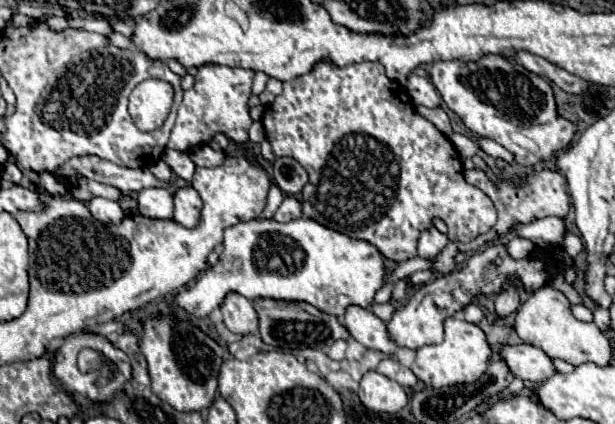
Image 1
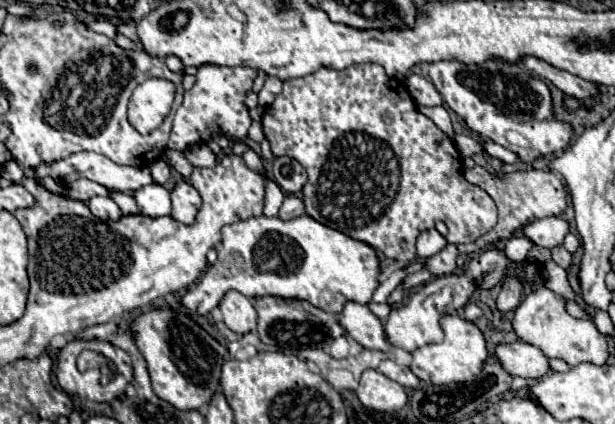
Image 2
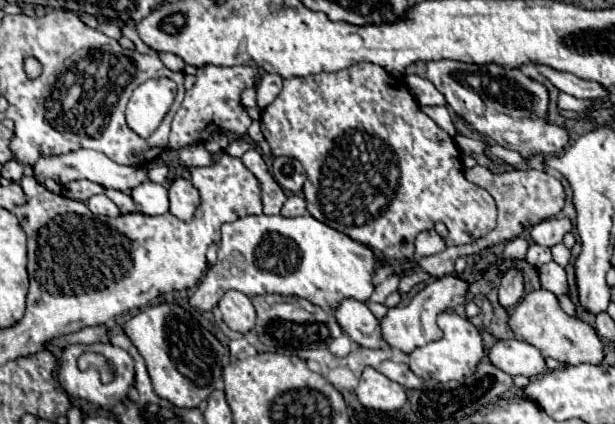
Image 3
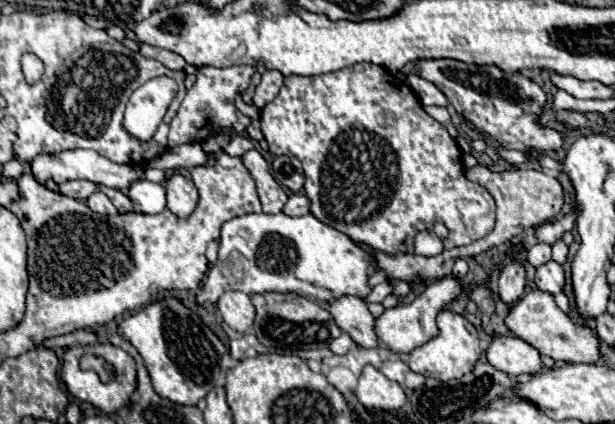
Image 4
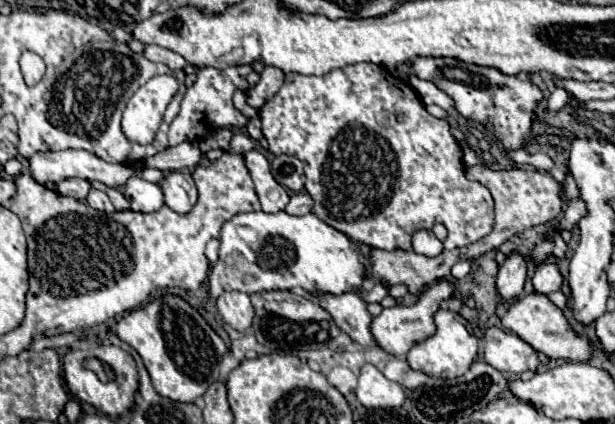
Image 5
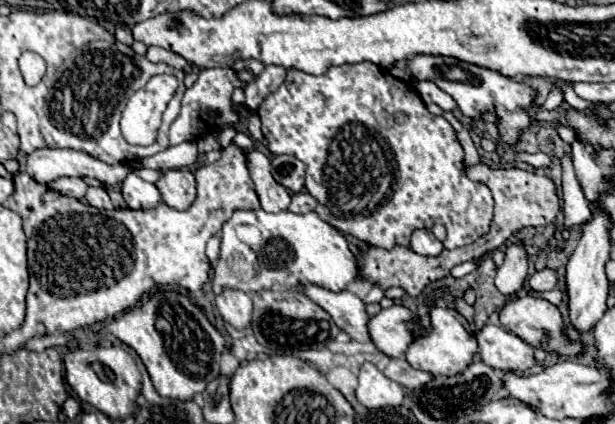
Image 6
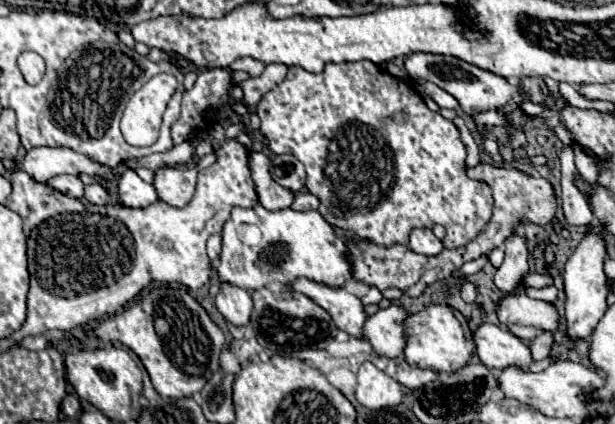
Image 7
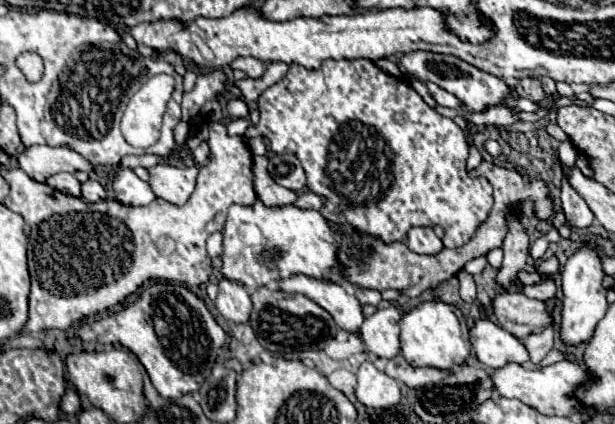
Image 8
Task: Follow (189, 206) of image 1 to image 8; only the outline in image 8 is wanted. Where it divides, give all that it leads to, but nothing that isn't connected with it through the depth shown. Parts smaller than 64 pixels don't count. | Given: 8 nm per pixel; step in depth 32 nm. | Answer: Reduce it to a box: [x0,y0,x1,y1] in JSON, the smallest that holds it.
[148,158,210,206]

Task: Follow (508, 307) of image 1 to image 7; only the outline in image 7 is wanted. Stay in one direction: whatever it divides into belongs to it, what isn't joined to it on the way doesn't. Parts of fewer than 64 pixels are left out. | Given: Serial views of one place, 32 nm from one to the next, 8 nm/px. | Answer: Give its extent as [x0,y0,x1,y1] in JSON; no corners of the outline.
[494,230,528,294]

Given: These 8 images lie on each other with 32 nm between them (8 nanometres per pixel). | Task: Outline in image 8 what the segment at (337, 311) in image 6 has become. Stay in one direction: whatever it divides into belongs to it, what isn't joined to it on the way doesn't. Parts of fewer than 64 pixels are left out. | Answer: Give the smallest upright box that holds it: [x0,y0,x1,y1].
[276,276,364,334]

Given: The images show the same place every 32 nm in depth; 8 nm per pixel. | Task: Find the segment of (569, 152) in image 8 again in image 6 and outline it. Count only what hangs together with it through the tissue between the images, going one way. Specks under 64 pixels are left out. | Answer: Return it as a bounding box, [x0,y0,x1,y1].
[562,154,592,226]

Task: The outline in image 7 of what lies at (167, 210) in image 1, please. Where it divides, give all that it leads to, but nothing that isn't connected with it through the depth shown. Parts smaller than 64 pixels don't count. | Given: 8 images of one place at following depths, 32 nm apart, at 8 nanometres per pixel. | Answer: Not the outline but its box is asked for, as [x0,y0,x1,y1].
[116,168,158,208]

